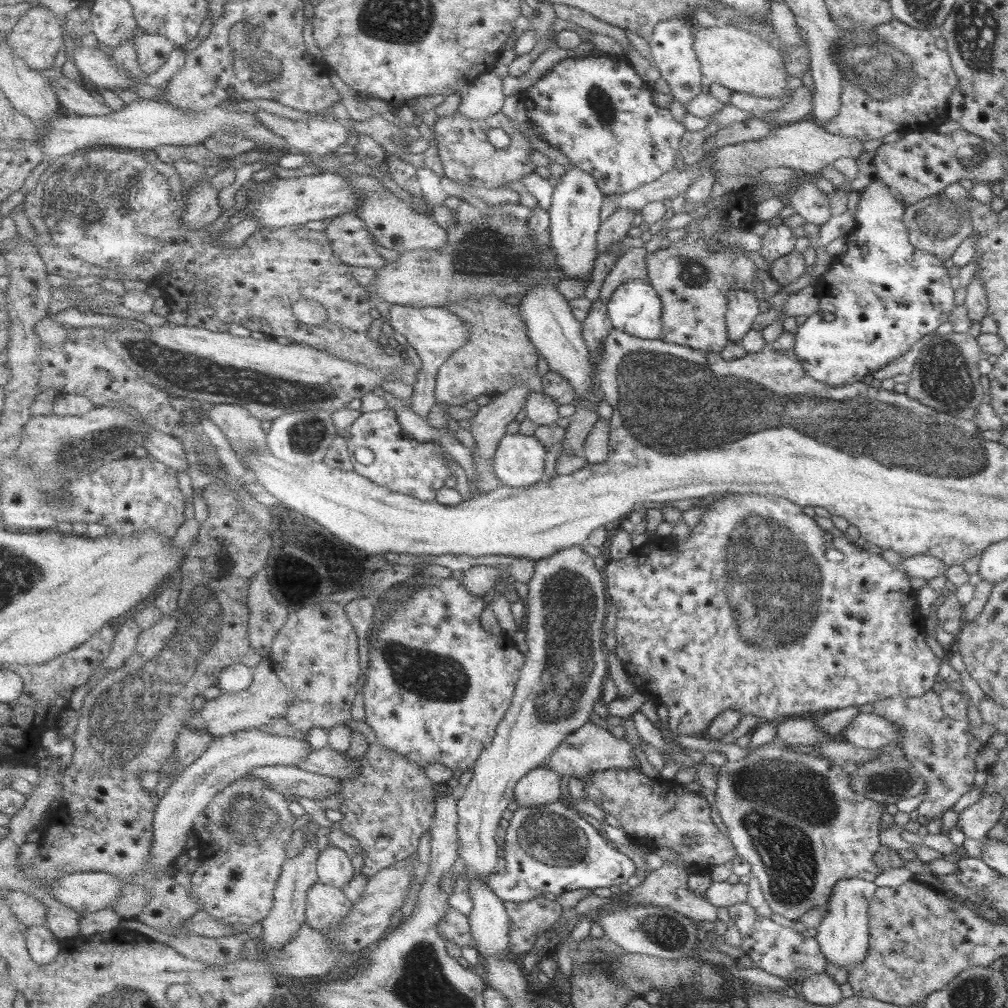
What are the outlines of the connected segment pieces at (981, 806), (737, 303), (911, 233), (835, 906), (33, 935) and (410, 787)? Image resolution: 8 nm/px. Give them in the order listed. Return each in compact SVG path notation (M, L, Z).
M998 794L983 796L959 813L954 826L958 826L965 837L981 841L999 820L1002 808L1003 801Z
M739 289L737 293L727 296L725 323L729 342L739 344L740 338L750 329L761 309L762 304L749 291Z
M928 196L910 205L906 204L902 221L907 227L910 244L943 263L952 256L958 244L972 234L972 226L968 212L955 203L950 205L948 211L941 212L938 209L940 198L942 197Z
M844 878L831 887L831 896L826 900L826 913L821 917L816 927L813 939L817 941L820 952L826 962L841 970L851 970L859 964L863 964L867 953L867 909L869 899L873 896L876 886L860 878Z
M35 924L27 928L27 946L30 956L39 966L53 964L61 954L63 940L60 940L55 933L51 933L49 927L43 924Z
M377 742L370 746L360 761L360 771L341 782L343 802L340 810L344 817L339 823L347 834L354 835L361 842L365 854L364 864L380 871L418 852L424 834L433 824L437 790L436 785L427 778L422 766Z

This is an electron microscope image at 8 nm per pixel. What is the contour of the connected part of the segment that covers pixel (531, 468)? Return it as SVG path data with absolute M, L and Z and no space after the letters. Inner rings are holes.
M506 434L495 454L494 472L502 485L522 488L545 479L548 449L534 435Z

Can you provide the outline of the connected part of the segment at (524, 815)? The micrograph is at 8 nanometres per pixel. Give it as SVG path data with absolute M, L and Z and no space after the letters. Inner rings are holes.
M561 799L545 806L518 807L509 820L502 854L506 860L506 869L489 876L488 886L505 901L525 902L532 898L543 897L547 892L558 895L577 888L615 890L619 884L625 884L638 871L635 862L626 853L612 846L599 834L597 828L581 817L579 811Z

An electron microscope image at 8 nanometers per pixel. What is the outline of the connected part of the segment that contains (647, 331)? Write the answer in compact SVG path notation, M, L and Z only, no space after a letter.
M632 278L617 287L610 296L611 300L606 304L607 312L613 326L617 330L627 331L639 338L663 339L663 303L658 291L649 280Z

